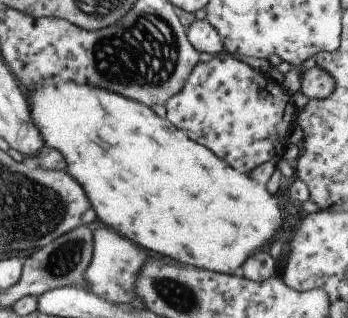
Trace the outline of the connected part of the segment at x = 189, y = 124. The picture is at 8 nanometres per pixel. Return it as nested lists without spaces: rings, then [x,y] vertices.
[[[226,50],[192,69],[184,88],[164,104],[168,120],[240,172],[252,172],[265,162],[278,163],[290,144],[298,108],[281,83],[233,58]]]

